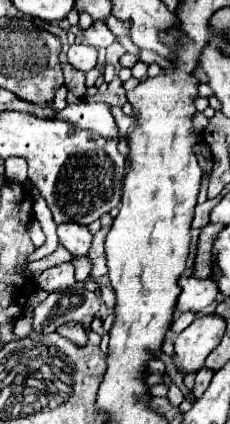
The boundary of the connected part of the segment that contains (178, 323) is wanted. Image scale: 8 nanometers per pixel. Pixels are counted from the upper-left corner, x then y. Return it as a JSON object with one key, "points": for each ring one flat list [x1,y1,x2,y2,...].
{"points":[[184,312,180,314,176,319,174,319,170,330,176,334,179,334,186,327,188,327,196,318,196,313,194,312]]}

